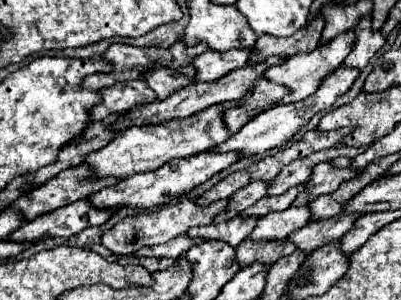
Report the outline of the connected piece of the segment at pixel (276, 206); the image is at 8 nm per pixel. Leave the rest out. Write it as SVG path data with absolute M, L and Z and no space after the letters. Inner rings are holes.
M303 184L303 186L293 186L293 188L289 188L285 194L281 194L281 196L267 196L267 198L263 198L261 202L267 204L271 212L287 210L287 208L295 202L295 198L301 194L301 190L305 190L305 188L307 188L307 184Z

